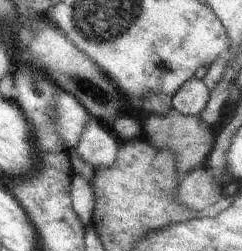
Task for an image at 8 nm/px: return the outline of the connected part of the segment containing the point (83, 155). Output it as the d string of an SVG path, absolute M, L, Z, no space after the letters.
M88 115L84 134L75 146L80 158L93 170L106 170L116 162L116 152L120 141L111 131L108 132L101 120Z

